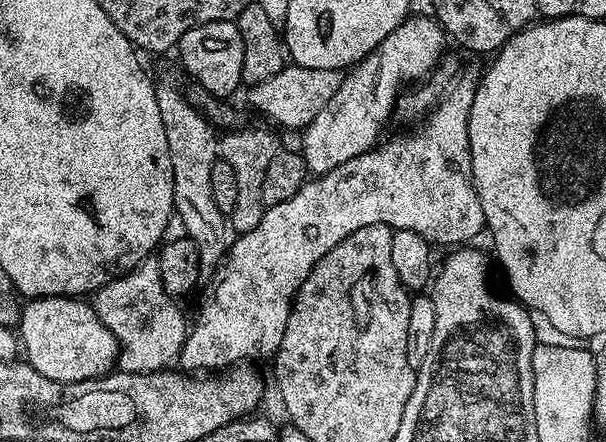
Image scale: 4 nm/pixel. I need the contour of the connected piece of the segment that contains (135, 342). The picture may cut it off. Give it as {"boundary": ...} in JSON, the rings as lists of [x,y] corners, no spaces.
{"boundary":[[[152,256],[143,262],[138,262],[128,274],[114,278],[109,284],[105,284],[93,295],[95,315],[109,328],[109,332],[119,343],[119,356],[117,366],[120,371],[129,374],[148,374],[154,370],[166,370],[178,359],[183,341],[189,333],[189,318],[183,315],[183,310],[176,299],[171,298],[165,292],[161,284],[161,268],[158,257]]]}

